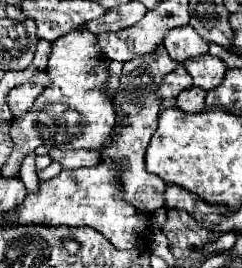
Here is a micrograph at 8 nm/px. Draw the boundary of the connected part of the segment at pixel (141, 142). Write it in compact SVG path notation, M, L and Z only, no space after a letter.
M158 45L152 53L140 55L124 63L122 89L118 91L118 97L114 97L114 103L118 105L118 117L128 115L128 123L122 129L122 133L118 133L118 141L114 141L114 145L110 145L110 149L106 151L106 157L102 157L102 161L120 167L122 185L126 189L126 201L130 201L136 209L150 213L154 213L158 207L164 207L164 187L166 187L166 183L160 177L148 173L144 165L144 153L150 143L150 137L154 135L154 129L158 127L158 113L160 113L160 101L154 97L154 89L158 89L158 81L162 81L162 77L166 73L172 73L178 65L180 63L166 53L164 45Z

